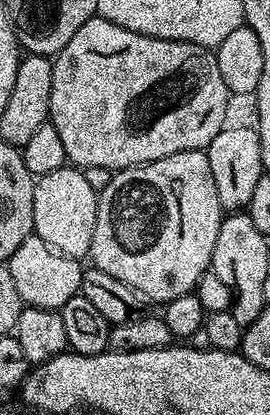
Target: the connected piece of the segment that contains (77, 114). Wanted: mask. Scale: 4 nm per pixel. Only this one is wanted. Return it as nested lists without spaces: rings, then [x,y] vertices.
[[[94,17],[86,21],[75,32],[75,37],[63,45],[63,49],[52,56],[53,72],[51,73],[51,101],[49,102],[48,122],[55,125],[55,133],[63,140],[66,160],[78,168],[107,167],[140,167],[142,163],[159,161],[163,157],[171,157],[184,151],[205,151],[209,143],[226,126],[225,114],[229,111],[231,93],[223,81],[223,73],[219,73],[216,54],[208,47],[200,47],[187,41],[167,41],[159,37],[147,37],[143,33],[131,33],[131,29],[123,29],[123,25],[115,25],[111,21]]]

